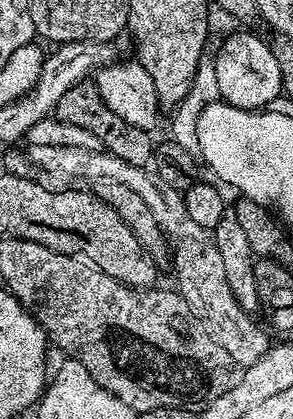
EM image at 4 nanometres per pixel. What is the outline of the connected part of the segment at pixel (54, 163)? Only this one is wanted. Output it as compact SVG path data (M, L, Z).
M39 144L38 146L29 146L28 158L30 163L37 166L38 171L43 175L50 174L53 178L58 178L61 184L89 184L85 182L97 182L96 184L108 184L111 186L126 186L147 204L147 208L153 213L153 218L157 225L161 227L164 237L171 242L173 248L173 264L177 272L176 289L181 297L187 300L187 304L192 308L194 316L207 328L207 332L235 360L242 368L258 362L271 347L271 340L265 335L266 327L253 319L254 315L250 311L244 310L231 292L231 284L227 284L227 272L223 272L223 259L219 256L219 248L215 244L212 233L204 230L191 216L187 216L187 208L183 201L182 195L177 192L166 192L162 183L146 167L132 166L127 164L127 160L119 160L119 156L109 153L102 148L99 150L88 150L87 148L55 148L53 144Z

